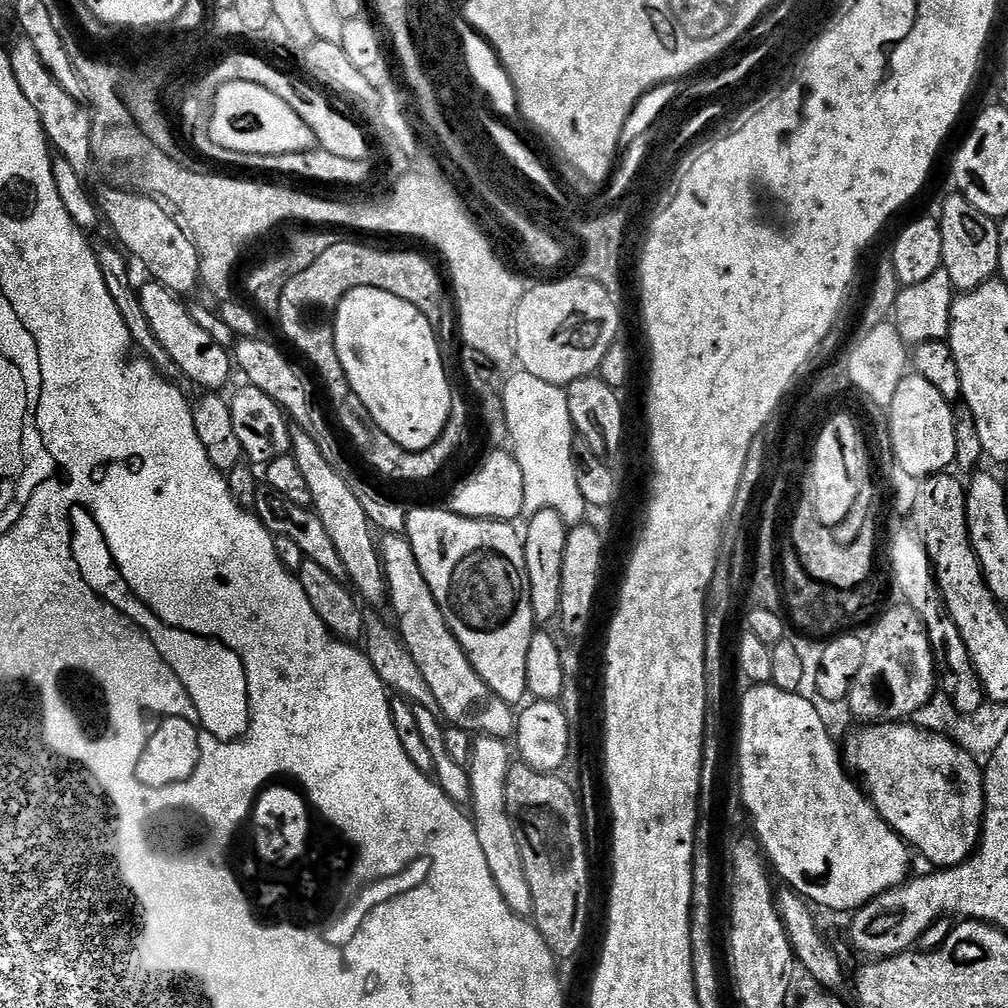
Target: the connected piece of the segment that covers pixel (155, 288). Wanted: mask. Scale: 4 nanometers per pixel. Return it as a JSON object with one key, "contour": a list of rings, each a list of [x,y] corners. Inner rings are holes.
{"contour":[[[147,282],[139,285],[138,295],[146,322],[154,332],[154,338],[162,344],[162,350],[174,358],[174,366],[178,366],[181,377],[186,381],[193,380],[200,390],[220,390],[220,387],[234,376],[234,360],[229,349],[223,348],[214,339],[202,330],[198,323],[191,317],[189,305],[184,305],[179,295],[168,291],[161,284]]]}

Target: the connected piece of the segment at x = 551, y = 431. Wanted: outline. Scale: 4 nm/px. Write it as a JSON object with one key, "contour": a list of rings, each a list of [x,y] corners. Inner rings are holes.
{"contour":[[[516,370],[512,374],[504,386],[504,409],[510,451],[522,466],[525,513],[554,510],[565,524],[575,526],[585,519],[586,505],[574,474],[574,429],[567,395],[529,372]]]}

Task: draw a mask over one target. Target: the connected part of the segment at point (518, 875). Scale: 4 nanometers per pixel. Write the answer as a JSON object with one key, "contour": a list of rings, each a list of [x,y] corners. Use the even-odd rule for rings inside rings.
{"contour":[[[493,736],[479,737],[472,745],[472,757],[468,763],[470,778],[470,815],[478,834],[478,843],[482,845],[482,854],[490,865],[490,875],[494,877],[494,886],[506,898],[506,906],[515,916],[531,917],[534,910],[534,894],[530,894],[530,882],[526,878],[526,866],[522,862],[522,850],[516,833],[516,823],[508,812],[506,802],[506,778],[513,766],[514,756],[509,745]]]}

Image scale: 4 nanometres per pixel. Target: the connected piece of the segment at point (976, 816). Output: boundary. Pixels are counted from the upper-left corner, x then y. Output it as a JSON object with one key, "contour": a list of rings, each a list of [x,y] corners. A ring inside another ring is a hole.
{"contour":[[[912,722],[874,724],[863,731],[864,752],[872,756],[876,772],[892,784],[892,788],[876,788],[876,796],[872,799],[880,800],[876,810],[881,818],[900,835],[901,840],[915,851],[917,848],[932,863],[933,869],[953,868],[968,859],[980,843],[984,818],[984,774],[981,765],[944,734],[919,728]]]}

